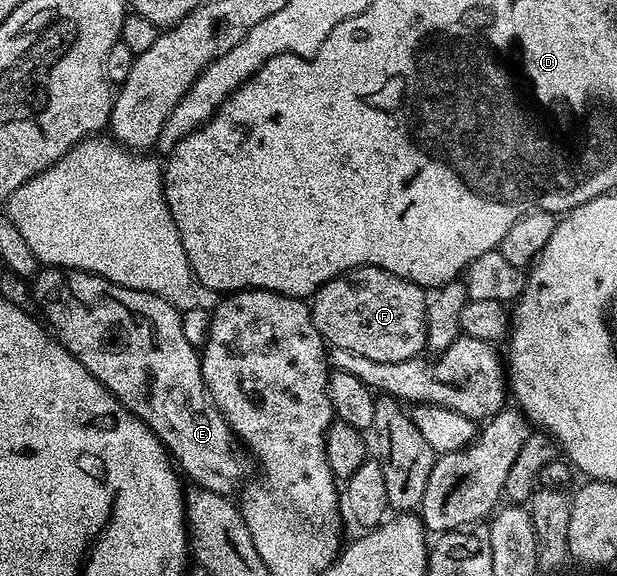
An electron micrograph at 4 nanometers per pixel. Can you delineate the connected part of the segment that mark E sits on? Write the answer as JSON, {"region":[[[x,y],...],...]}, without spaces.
{"region":[[[43,266],[30,285],[32,301],[36,305],[39,303],[42,319],[53,329],[59,343],[64,344],[69,354],[73,354],[73,358],[77,358],[77,362],[81,362],[81,366],[101,381],[133,415],[154,430],[157,439],[173,457],[178,471],[186,479],[188,476],[192,485],[210,492],[231,494],[235,487],[238,489],[244,483],[247,464],[239,457],[237,437],[207,394],[201,356],[183,329],[184,317],[179,309],[165,302],[163,296],[114,284],[91,272]]]}

